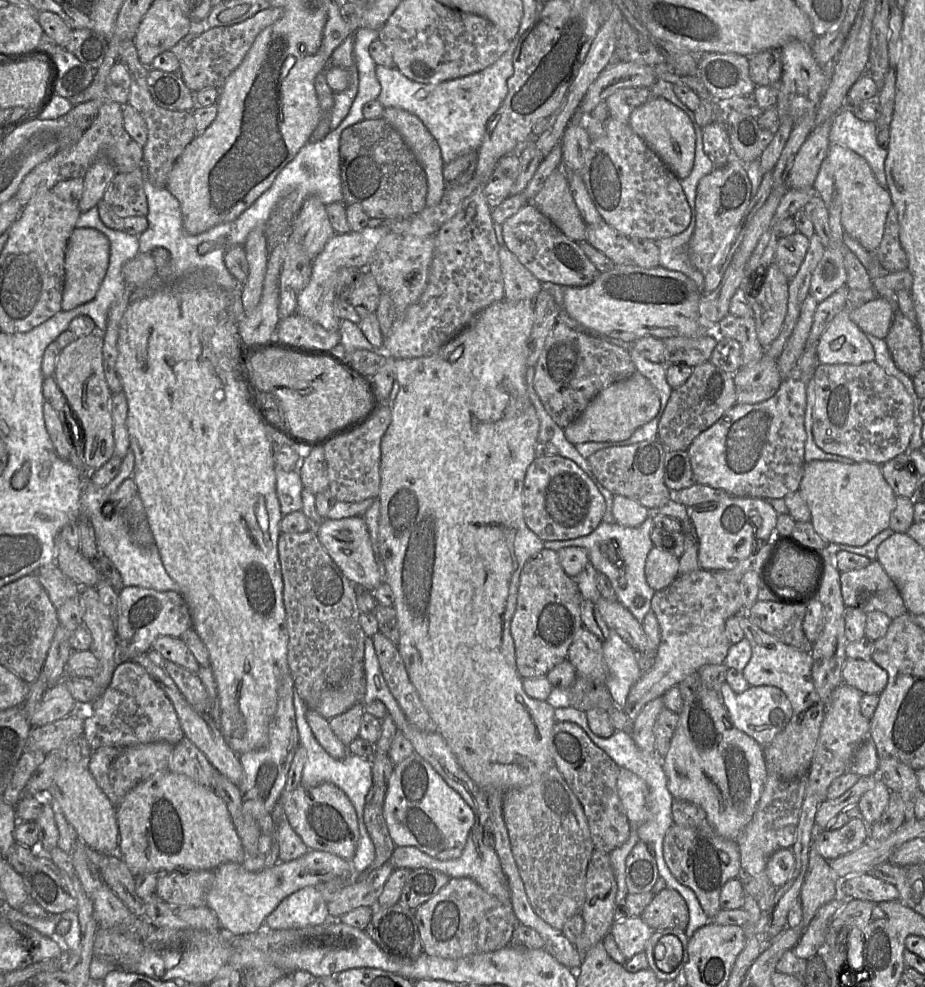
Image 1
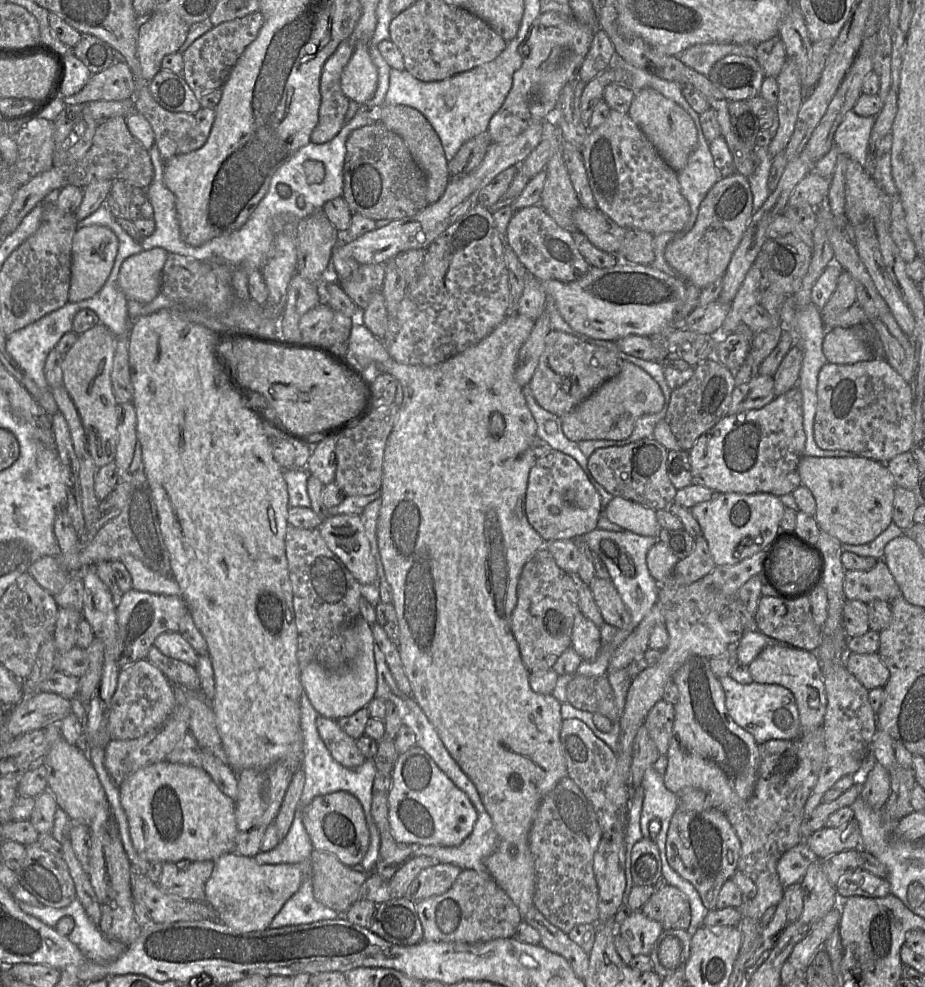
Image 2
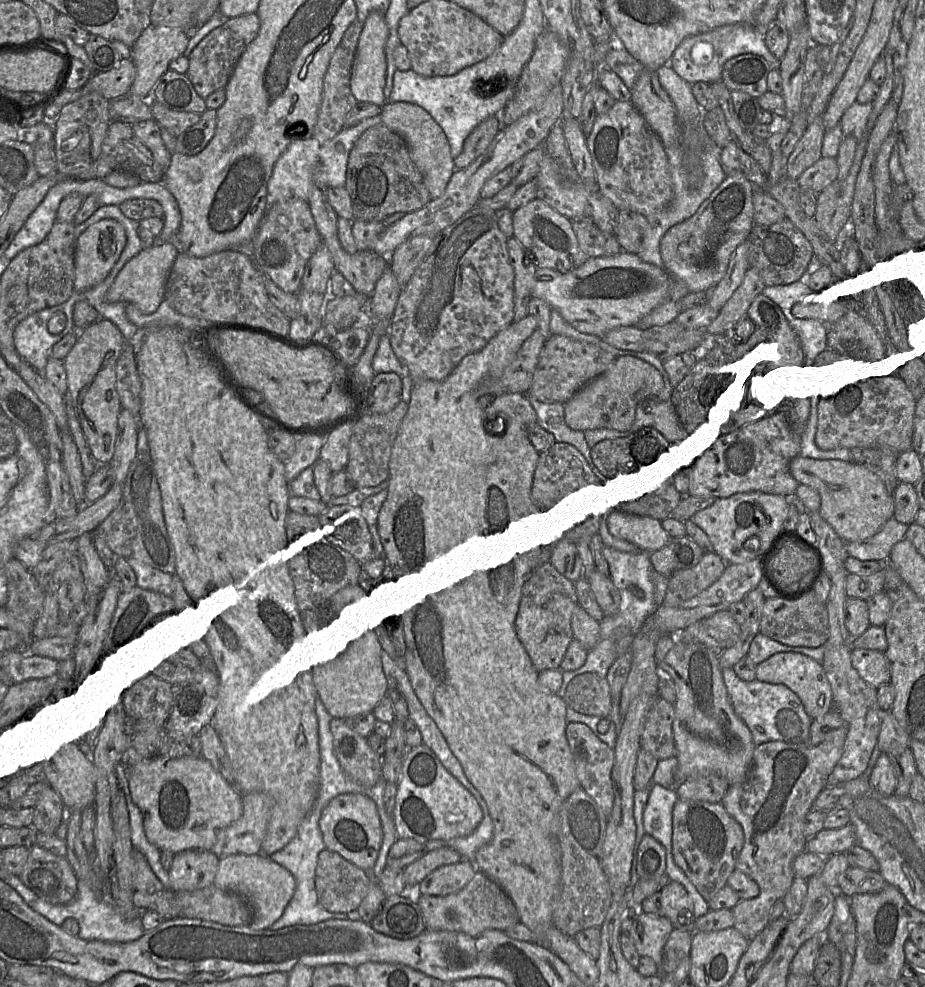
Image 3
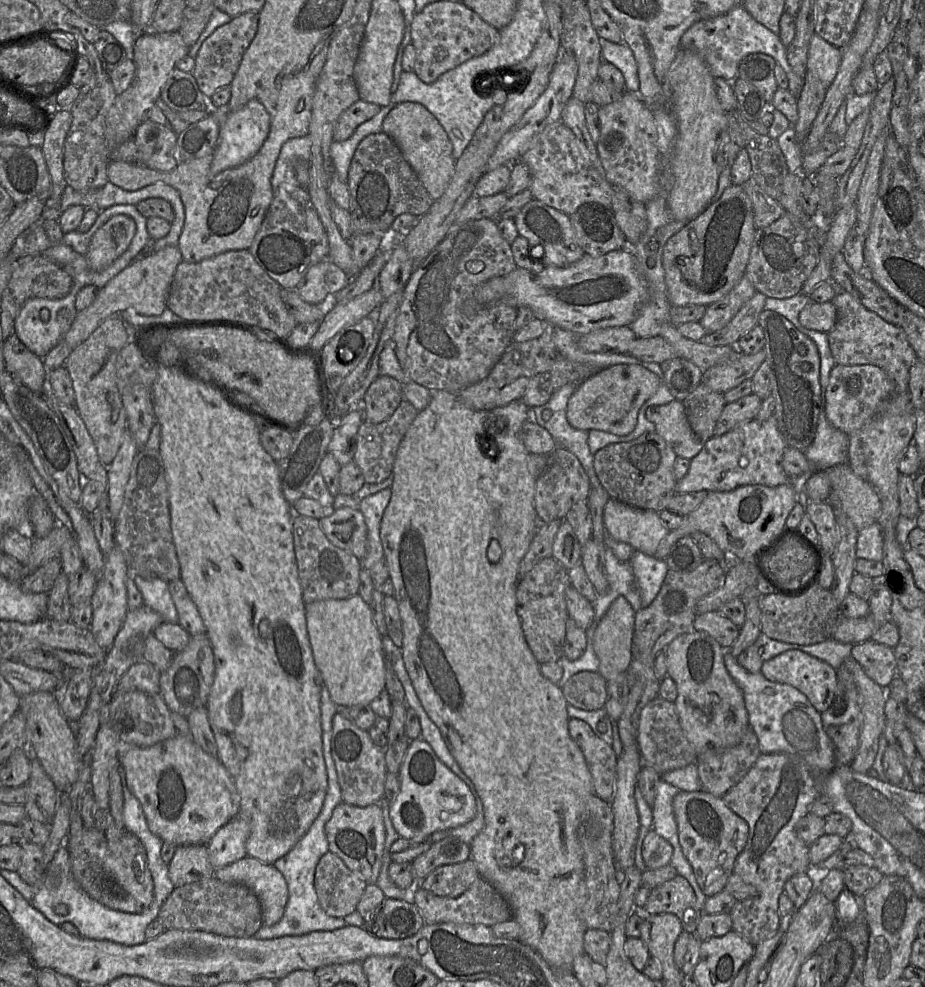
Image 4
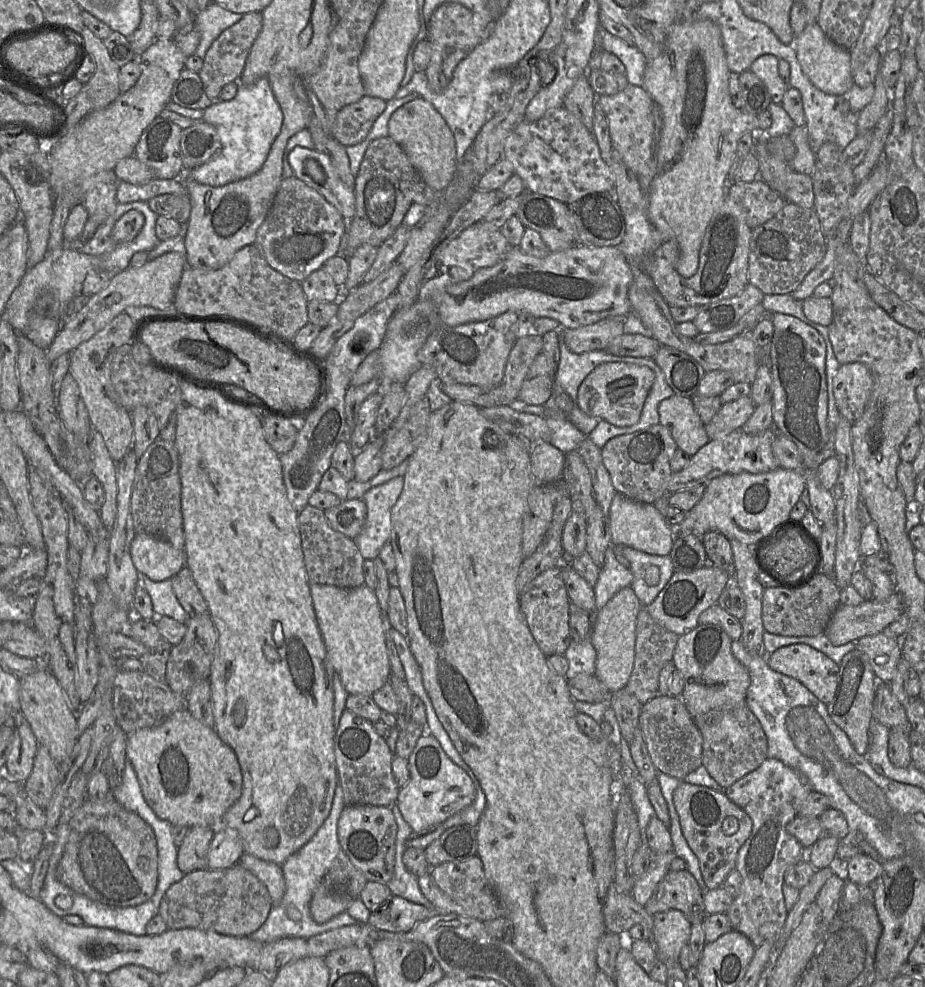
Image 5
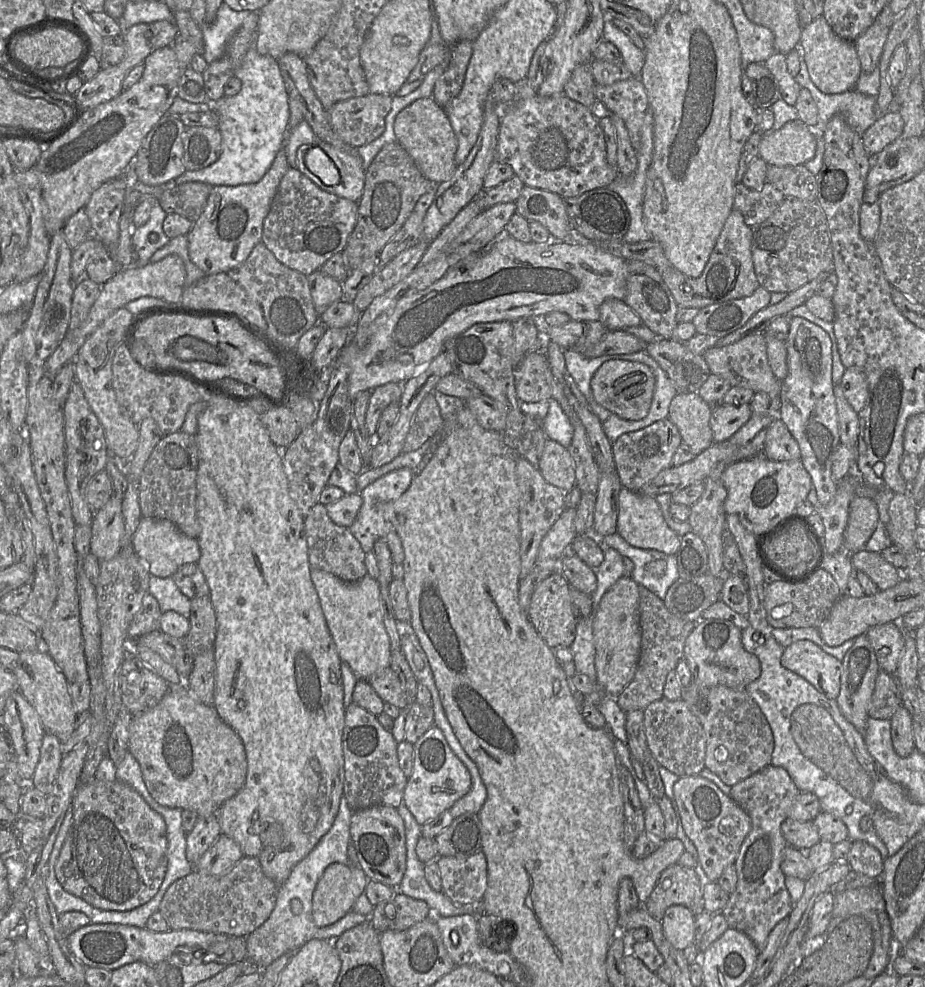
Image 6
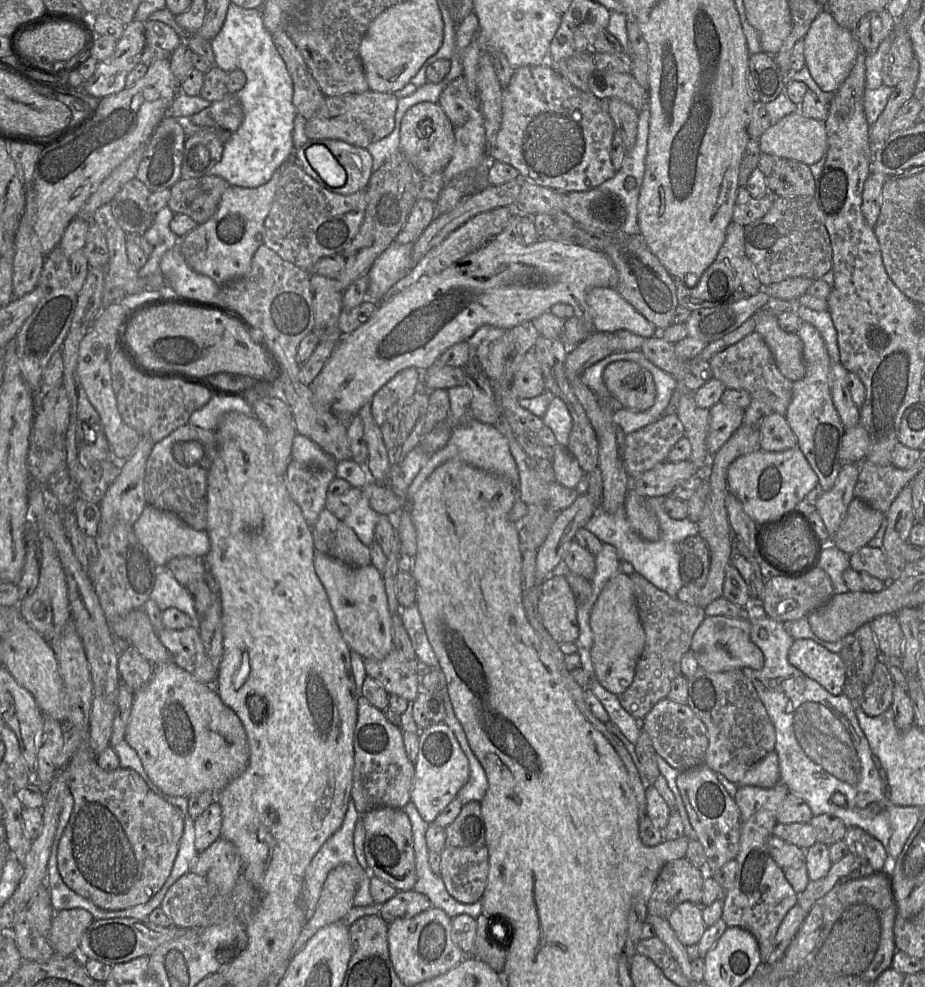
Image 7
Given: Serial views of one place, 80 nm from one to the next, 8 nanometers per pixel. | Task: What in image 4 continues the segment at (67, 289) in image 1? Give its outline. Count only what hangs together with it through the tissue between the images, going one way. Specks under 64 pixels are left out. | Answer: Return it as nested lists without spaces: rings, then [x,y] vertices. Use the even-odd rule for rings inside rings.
[[[124,214],[110,218],[91,238],[85,254],[89,267],[94,271],[108,267],[128,248],[135,233],[133,218]]]

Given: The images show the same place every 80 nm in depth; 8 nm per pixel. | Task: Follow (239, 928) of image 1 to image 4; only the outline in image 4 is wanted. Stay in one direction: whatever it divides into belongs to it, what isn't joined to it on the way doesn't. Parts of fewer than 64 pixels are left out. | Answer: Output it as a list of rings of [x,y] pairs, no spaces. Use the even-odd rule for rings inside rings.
[[[246,855],[216,869],[214,876],[224,882],[244,884],[253,891],[260,901],[263,925],[271,926],[283,916],[288,887],[283,874],[274,864]]]

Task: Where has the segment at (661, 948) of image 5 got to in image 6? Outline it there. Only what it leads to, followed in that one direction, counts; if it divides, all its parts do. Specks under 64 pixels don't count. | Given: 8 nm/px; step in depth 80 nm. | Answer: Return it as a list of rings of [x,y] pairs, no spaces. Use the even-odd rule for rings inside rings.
[[[673,905],[666,909],[661,924],[666,939],[678,950],[694,942],[695,916],[685,906]]]

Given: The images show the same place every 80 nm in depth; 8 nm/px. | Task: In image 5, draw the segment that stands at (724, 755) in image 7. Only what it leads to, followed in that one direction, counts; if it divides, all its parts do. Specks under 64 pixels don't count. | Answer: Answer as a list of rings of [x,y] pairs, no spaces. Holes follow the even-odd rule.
[[[746,705],[721,708],[693,718],[702,736],[702,766],[722,788],[730,787],[767,759],[766,735]]]

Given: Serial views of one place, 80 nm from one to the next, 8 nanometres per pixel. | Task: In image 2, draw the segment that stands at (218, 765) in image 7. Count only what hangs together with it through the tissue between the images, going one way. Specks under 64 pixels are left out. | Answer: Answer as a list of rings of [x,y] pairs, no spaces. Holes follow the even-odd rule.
[[[167,760],[145,766],[119,786],[120,804],[129,827],[133,847],[148,861],[173,862],[216,860],[219,856],[234,852],[237,827],[236,803],[225,795],[202,767],[195,767]]]

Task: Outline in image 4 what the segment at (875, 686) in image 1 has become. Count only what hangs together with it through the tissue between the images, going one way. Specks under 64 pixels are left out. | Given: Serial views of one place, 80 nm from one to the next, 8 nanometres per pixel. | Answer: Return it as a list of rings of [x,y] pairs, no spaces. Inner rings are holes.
[[[871,639],[853,644],[851,657],[881,687],[887,688],[897,673],[894,648]]]

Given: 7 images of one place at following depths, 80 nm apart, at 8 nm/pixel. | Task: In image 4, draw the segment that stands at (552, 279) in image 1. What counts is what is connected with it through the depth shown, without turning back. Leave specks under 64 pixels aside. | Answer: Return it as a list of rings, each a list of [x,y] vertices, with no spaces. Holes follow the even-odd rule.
[[[533,198],[524,205],[514,220],[519,235],[528,240],[532,255],[541,258],[544,266],[566,267],[580,260],[585,254],[577,241],[570,215],[538,199]]]

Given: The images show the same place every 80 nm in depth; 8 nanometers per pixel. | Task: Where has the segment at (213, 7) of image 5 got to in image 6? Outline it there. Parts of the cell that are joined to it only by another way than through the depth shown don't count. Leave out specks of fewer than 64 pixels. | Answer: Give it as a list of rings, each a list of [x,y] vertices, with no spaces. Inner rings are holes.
[[[223,3],[212,24],[202,24],[201,31],[204,38],[203,58],[209,64],[221,58],[226,49],[227,42],[242,26],[244,20],[252,13],[259,11],[235,11]]]

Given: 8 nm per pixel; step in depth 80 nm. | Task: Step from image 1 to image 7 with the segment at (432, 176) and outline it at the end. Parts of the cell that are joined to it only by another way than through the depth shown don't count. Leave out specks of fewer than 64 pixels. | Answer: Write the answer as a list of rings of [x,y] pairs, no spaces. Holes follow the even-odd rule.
[[[420,102],[409,108],[401,120],[400,150],[423,176],[443,171],[455,150],[454,126],[439,103]]]

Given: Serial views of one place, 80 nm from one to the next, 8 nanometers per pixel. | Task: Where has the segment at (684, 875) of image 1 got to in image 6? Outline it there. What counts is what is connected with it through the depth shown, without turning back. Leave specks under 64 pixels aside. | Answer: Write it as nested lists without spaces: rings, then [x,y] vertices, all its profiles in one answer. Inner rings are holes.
[[[700,775],[679,778],[673,790],[683,830],[697,850],[704,880],[715,882],[727,866],[734,864],[751,830],[751,820],[729,796]]]

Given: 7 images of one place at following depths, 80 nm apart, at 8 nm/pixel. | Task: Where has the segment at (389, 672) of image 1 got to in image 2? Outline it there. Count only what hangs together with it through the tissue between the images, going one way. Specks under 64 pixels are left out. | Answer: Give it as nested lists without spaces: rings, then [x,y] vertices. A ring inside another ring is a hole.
[[[375,622],[371,625],[375,644],[383,652],[387,667],[397,688],[404,694],[412,696],[412,688],[406,677],[397,644],[389,638],[383,627]]]

